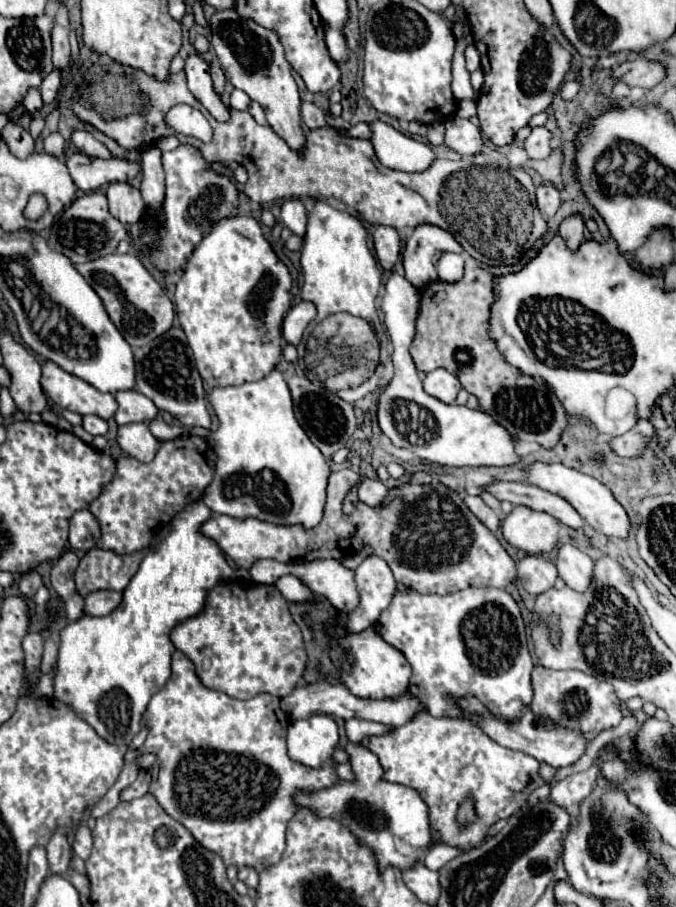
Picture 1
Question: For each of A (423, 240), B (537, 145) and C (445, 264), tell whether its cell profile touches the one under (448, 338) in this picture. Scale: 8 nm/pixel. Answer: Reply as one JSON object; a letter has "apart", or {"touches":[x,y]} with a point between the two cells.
{"A":{"touches":[427,284]},"B":"apart","C":{"touches":[457,280]}}

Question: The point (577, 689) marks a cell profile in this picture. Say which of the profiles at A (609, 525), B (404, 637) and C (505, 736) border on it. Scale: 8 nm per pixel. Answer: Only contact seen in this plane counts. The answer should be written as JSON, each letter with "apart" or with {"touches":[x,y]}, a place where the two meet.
{"A":"apart","B":{"touches":[532,686]},"C":{"touches":[561,724]}}

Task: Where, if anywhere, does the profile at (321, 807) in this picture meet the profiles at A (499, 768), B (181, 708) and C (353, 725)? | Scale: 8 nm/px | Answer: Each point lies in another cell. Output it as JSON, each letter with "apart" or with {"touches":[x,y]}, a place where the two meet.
{"A":{"touches":[404,786]},"B":{"touches":[312,793]},"C":{"touches":[357,742]}}

